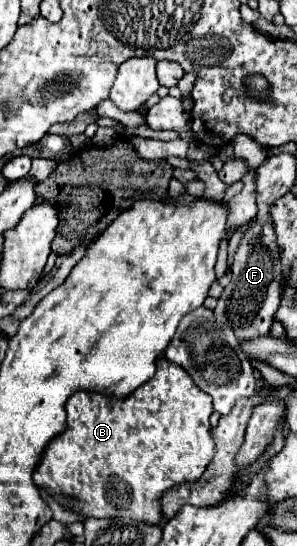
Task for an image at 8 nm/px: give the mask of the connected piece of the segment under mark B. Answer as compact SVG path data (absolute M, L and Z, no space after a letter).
M160 358L160 360L156 362L156 374L152 376L152 380L144 382L144 384L142 384L140 388L136 388L128 398L124 398L124 400L114 398L114 400L112 400L112 396L106 396L106 394L76 392L76 394L68 400L66 412L68 412L68 428L66 428L66 432L62 432L60 436L56 436L56 438L48 444L48 448L46 448L46 452L44 452L44 456L42 456L40 464L38 464L38 468L36 468L36 472L34 472L34 482L36 482L40 488L44 488L46 494L52 496L52 498L64 496L64 498L68 498L68 500L74 500L72 504L68 504L66 510L74 510L74 512L82 514L84 518L128 518L128 520L140 520L140 522L144 522L144 524L160 524L160 522L164 520L162 508L160 508L160 498L162 498L162 494L164 494L168 488L176 486L176 484L182 484L182 482L196 482L196 480L204 474L208 462L210 462L212 456L214 456L214 440L212 440L212 436L210 436L210 422L208 422L208 418L210 418L210 414L212 414L212 398L210 398L206 392L202 392L200 388L196 388L196 384L194 384L192 378L188 376L188 372L184 372L184 368L180 368L180 366L172 364L172 362L168 362L166 358Z

